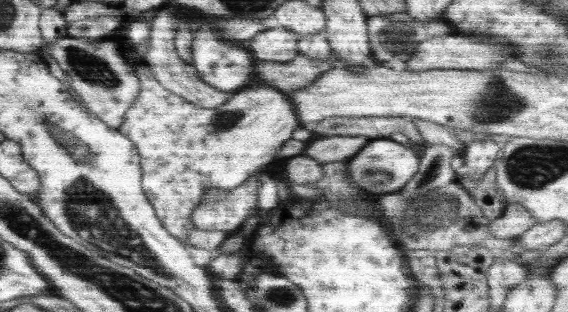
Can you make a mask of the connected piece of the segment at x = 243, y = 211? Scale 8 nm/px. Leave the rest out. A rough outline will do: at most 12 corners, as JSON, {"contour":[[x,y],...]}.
{"contour":[[269,171],[231,191],[207,189],[193,227],[229,234],[258,211]]}

